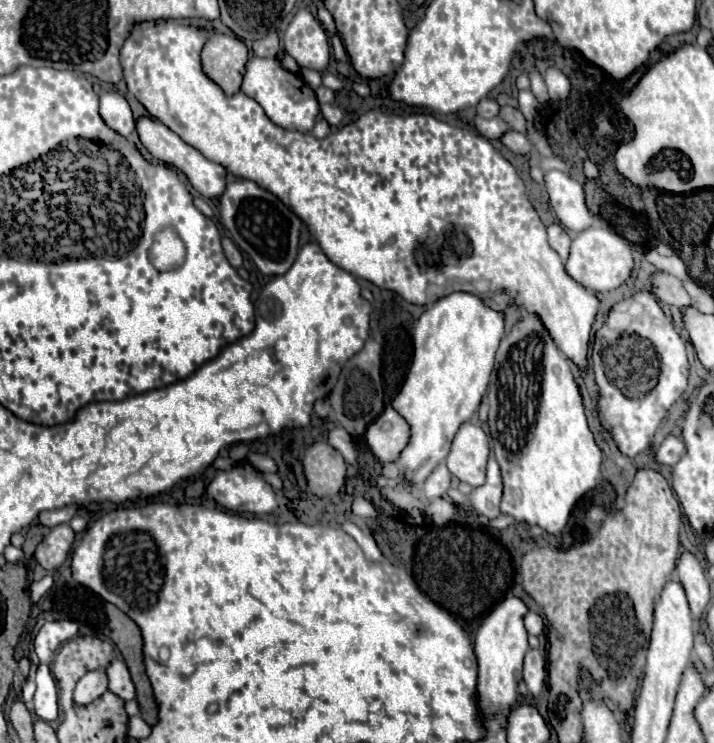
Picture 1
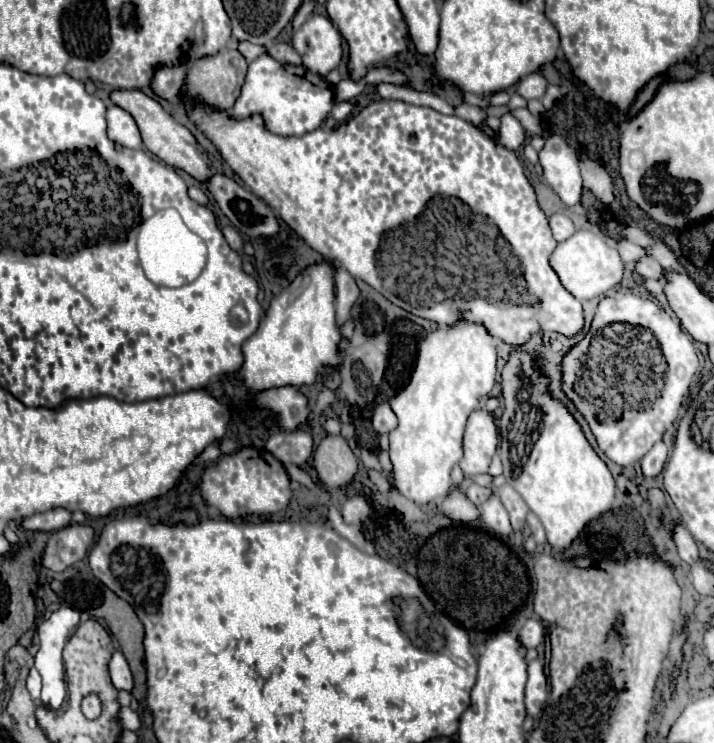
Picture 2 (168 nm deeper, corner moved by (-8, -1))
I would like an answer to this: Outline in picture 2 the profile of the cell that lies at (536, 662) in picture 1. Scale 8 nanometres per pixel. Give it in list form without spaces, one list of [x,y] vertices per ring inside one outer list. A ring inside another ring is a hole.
[[[532,660],[528,662],[528,682],[524,690],[524,704],[528,716],[540,714],[540,710],[546,704],[546,696],[548,696],[548,682],[544,676],[544,662]]]

